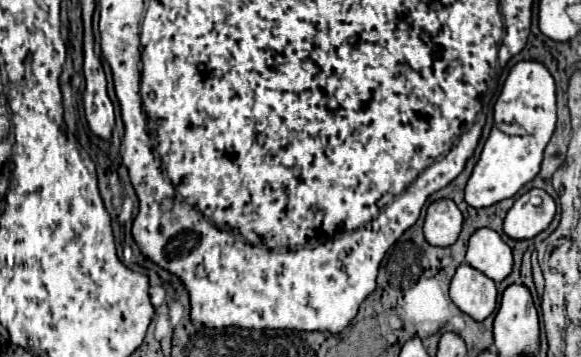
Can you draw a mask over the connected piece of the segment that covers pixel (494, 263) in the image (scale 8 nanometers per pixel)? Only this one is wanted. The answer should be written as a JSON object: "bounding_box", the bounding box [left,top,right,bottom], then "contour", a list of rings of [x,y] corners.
{"bounding_box":[466,228,512,284],"contour":[[[480,228],[468,244],[466,264],[500,284],[512,272],[512,250],[496,232],[490,228]]]}

